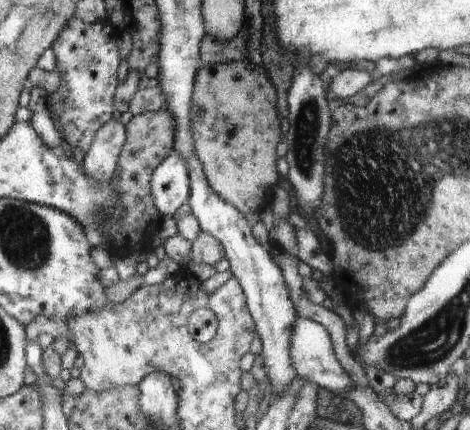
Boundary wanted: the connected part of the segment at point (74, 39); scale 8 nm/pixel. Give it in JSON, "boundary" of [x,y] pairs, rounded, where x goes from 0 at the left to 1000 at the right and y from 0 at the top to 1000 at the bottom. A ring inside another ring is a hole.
{"boundary":[[[166,40],[155,42],[130,70],[121,95],[109,107],[128,151],[130,193],[119,214],[111,223],[102,221],[100,244],[113,247],[121,256],[126,270],[123,286],[115,279],[119,302],[130,309],[132,326],[155,344],[168,344],[183,358],[191,349],[191,337],[200,326],[200,316],[217,293],[226,291],[243,274],[243,219],[251,205],[251,153],[255,153],[255,126],[251,119],[251,100],[247,98],[249,77],[226,81],[217,74],[217,56],[183,56]]]}

